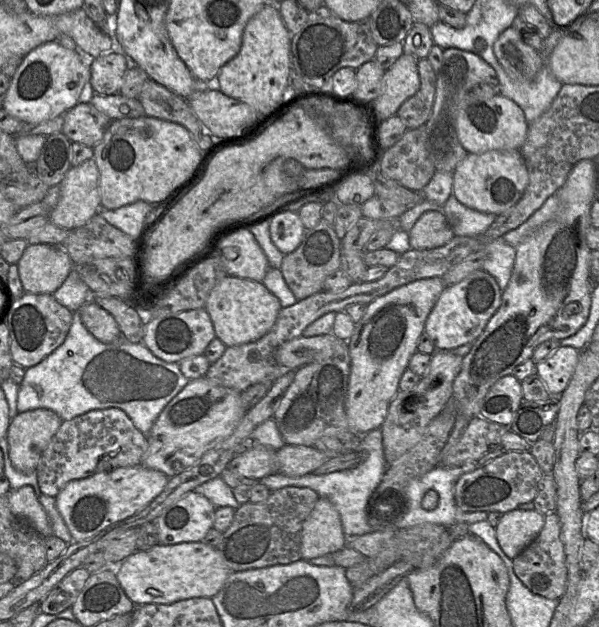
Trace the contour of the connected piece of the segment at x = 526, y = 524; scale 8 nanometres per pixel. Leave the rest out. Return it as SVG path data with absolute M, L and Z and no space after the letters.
M514 509L502 514L496 538L504 553L514 559L537 537L544 524L545 516L535 509Z

